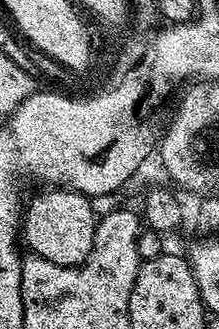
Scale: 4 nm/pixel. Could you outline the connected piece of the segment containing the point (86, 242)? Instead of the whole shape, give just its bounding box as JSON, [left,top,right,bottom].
[24,188,96,266]

